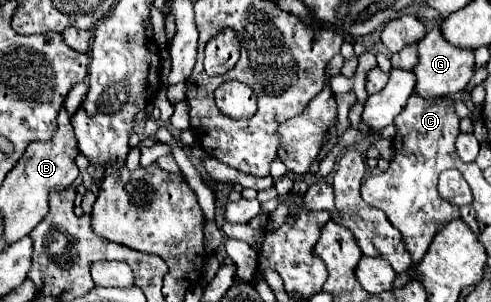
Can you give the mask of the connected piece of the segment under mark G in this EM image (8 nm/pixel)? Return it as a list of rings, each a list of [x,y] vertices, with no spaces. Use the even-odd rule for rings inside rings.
[[[434,27],[426,33],[426,37],[418,43],[420,63],[416,65],[416,91],[422,97],[444,97],[462,91],[474,75],[474,51],[462,49],[446,41],[440,27]]]

